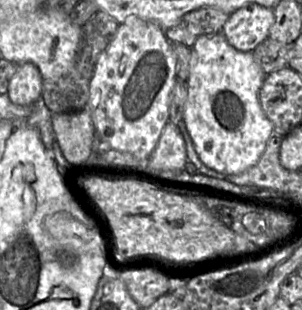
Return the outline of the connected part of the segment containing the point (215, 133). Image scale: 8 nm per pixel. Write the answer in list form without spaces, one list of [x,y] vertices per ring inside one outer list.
[[[220,32],[212,36],[199,36],[191,47],[187,100],[183,121],[200,160],[210,169],[222,174],[238,174],[255,165],[262,156],[273,134],[273,125],[259,102],[259,91],[266,73],[252,52],[242,52],[231,46]]]

